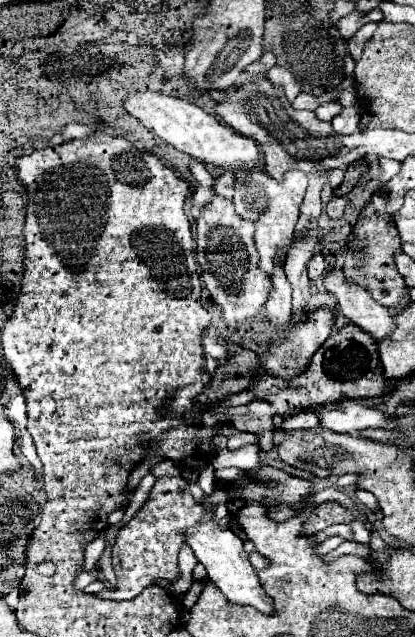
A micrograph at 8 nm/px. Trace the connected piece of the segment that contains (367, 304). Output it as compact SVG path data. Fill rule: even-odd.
M330 268L324 276L324 288L336 296L340 312L346 320L358 324L376 340L382 340L394 330L390 310L372 300L372 296L362 286L350 282L342 270Z

